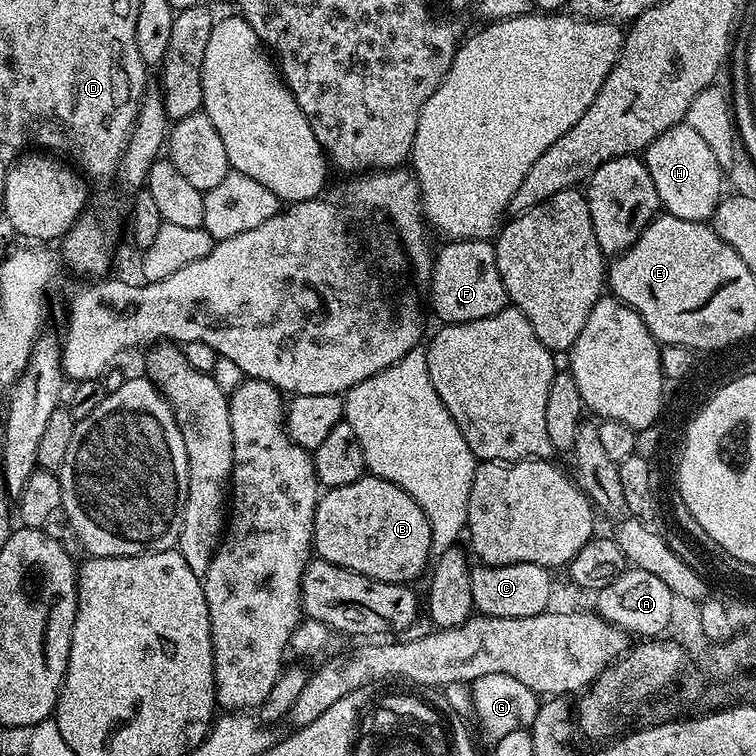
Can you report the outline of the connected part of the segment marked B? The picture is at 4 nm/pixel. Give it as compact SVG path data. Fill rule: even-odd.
M366 474L358 478L358 482L350 482L350 486L327 489L317 499L312 527L312 547L319 559L339 568L366 574L366 578L374 578L387 584L408 584L420 575L425 575L434 552L434 541L430 522L422 506L418 506L418 502L414 502L414 498L406 494L406 490L394 486L394 482Z

